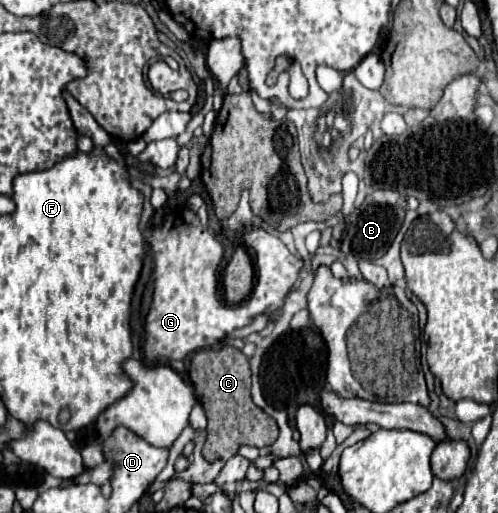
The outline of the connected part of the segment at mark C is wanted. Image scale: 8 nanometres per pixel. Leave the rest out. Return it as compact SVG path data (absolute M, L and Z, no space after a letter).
M222 347L220 351L200 351L192 357L188 375L190 375L190 381L192 381L194 391L198 395L198 401L204 405L206 415L208 415L208 437L206 437L206 443L204 443L204 449L202 449L206 461L214 463L218 459L230 459L232 455L238 453L240 445L252 445L252 435L266 435L268 439L270 439L270 435L278 435L276 421L252 403L252 397L250 397L250 367L248 367L246 355L240 349Z

